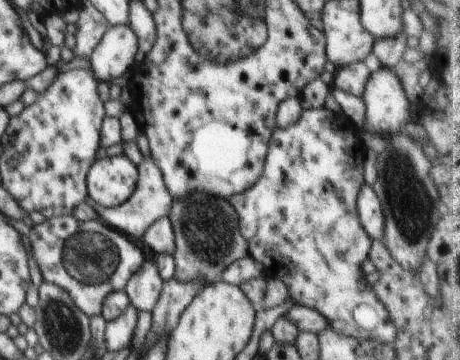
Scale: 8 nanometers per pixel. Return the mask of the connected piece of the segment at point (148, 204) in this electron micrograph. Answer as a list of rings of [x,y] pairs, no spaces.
[[[144,157],[142,162],[137,165],[137,182],[134,193],[127,202],[120,204],[118,207],[102,207],[91,203],[91,208],[97,213],[99,220],[107,224],[112,229],[123,233],[128,238],[143,238],[146,230],[161,217],[169,217],[173,197],[166,189],[162,172],[151,158]]]

